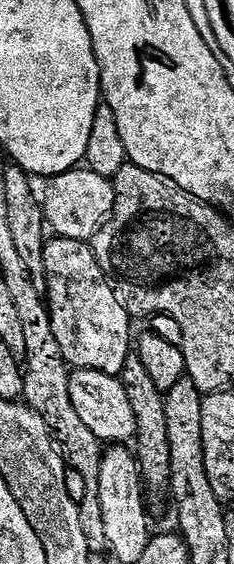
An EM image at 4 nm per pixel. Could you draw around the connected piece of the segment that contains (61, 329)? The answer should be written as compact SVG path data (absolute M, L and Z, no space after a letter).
M52 237L45 248L45 272L47 273L45 301L47 310L51 313L53 336L57 336L57 344L68 367L96 370L118 376L125 368L125 360L133 352L133 334L131 338L133 318L117 300L115 287L105 276L101 264L97 264L92 243Z

